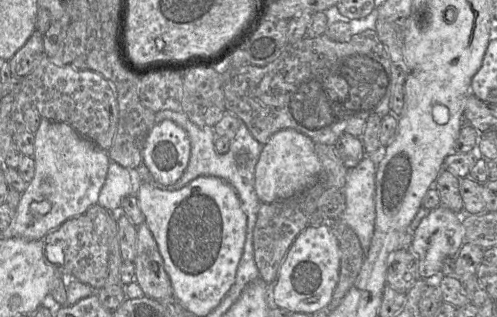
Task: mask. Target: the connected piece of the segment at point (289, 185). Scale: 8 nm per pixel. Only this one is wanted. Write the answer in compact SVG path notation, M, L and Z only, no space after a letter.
M294 129L280 130L263 145L255 169L256 194L261 203L274 203L290 198L312 187L320 169L315 143L308 136Z

